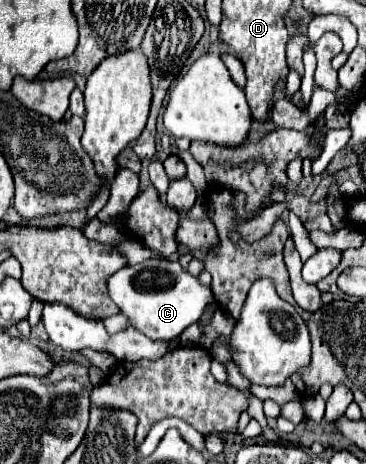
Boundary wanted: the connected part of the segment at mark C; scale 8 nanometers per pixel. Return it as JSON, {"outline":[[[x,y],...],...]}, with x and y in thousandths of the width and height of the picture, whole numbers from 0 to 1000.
{"outline":[[[454,556],[339,573],[295,599],[290,616],[311,655],[355,690],[355,703],[399,720],[410,733],[470,733],[492,724],[497,711],[541,694],[557,664],[585,651],[585,634],[568,616],[552,616],[508,578]]]}

